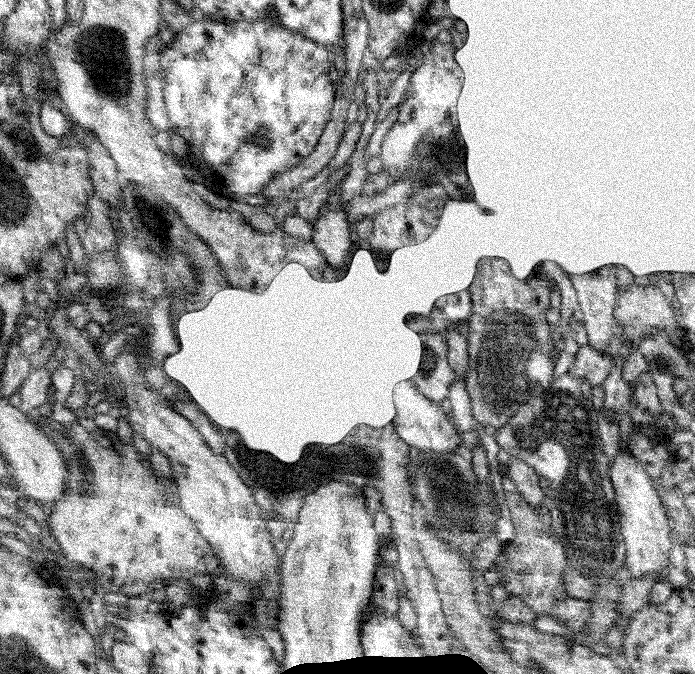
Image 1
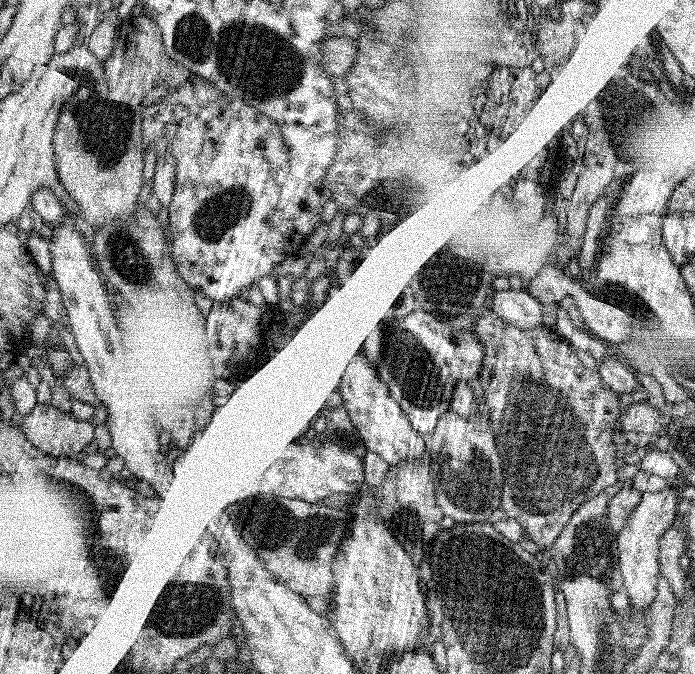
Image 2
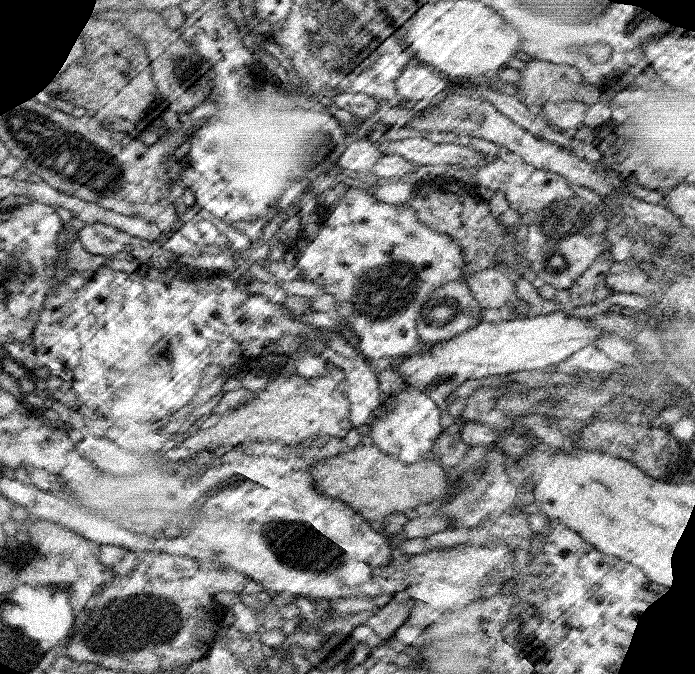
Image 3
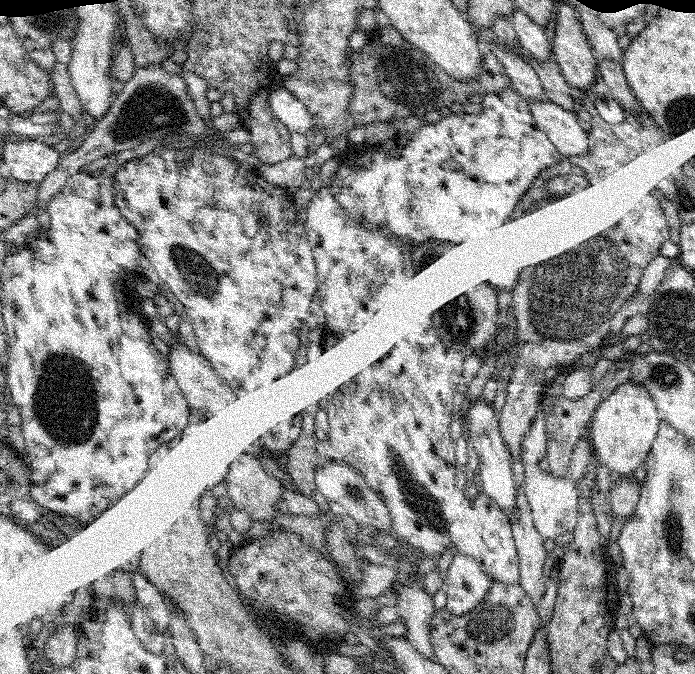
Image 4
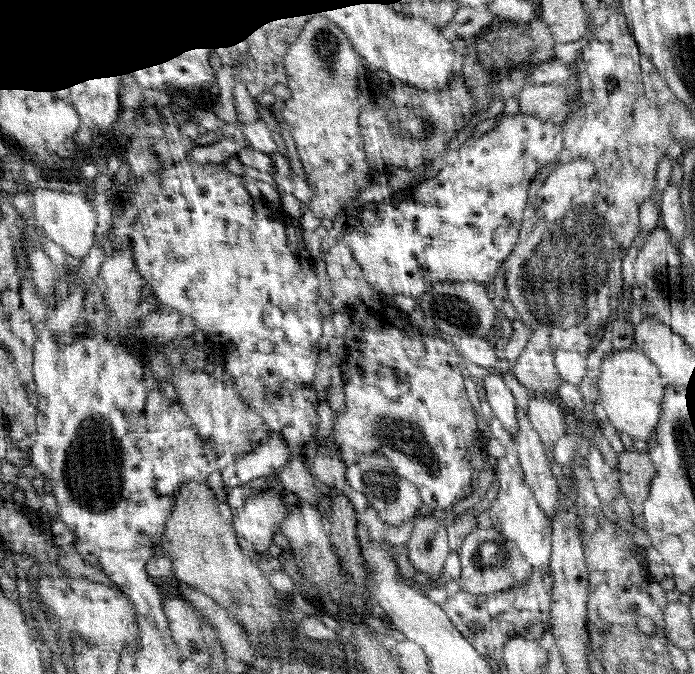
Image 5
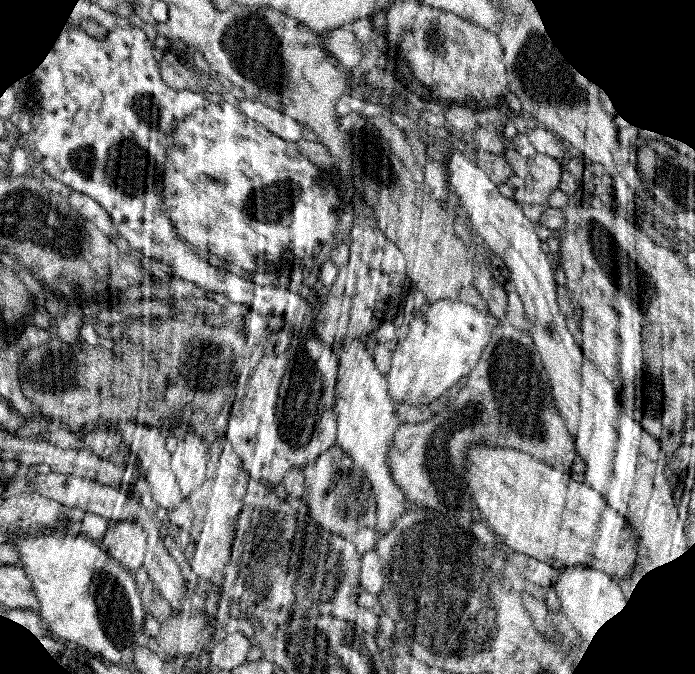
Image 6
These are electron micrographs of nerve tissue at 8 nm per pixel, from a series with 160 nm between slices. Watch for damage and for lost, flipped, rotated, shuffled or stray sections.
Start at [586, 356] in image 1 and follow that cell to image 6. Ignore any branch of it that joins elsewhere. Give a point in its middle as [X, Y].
[230, 653]

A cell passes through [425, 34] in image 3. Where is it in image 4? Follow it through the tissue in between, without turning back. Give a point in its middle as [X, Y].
[623, 428]

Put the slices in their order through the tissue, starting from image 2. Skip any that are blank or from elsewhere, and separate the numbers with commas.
2, 6, 1, 3, 5, 4

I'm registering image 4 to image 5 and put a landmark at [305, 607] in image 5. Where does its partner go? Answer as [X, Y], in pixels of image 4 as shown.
[254, 599]

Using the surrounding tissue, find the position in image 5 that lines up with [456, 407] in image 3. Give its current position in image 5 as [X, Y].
[303, 549]

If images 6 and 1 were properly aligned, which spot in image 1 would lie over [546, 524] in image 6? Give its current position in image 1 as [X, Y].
[343, 549]

